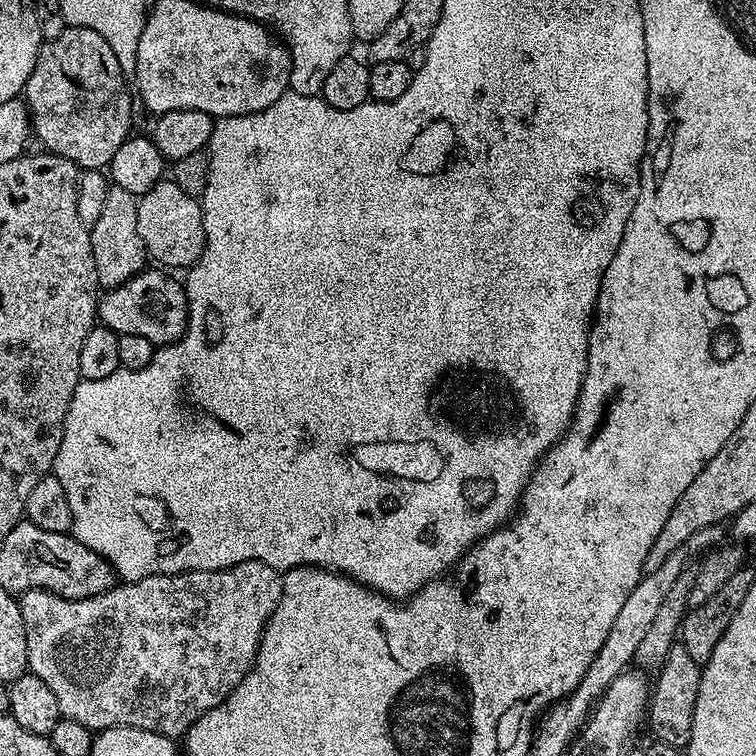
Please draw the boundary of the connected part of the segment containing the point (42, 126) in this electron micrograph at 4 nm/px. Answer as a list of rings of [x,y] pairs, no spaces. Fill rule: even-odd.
[[[68,26],[58,38],[44,40],[22,93],[31,113],[30,128],[35,139],[37,136],[44,143],[41,145],[55,156],[70,158],[81,170],[107,169],[118,146],[133,131],[134,96],[128,93],[124,80],[126,73],[102,34]]]

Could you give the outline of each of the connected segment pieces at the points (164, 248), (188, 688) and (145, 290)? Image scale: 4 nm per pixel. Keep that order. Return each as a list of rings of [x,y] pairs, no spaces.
[[[165,178],[137,199],[136,209],[138,234],[142,238],[144,249],[157,265],[168,270],[187,270],[196,263],[204,249],[204,223],[197,197],[186,194],[186,190],[179,188],[171,178]]]
[[[238,562],[238,566],[213,572],[179,572],[176,576],[147,576],[141,580],[117,583],[109,592],[87,596],[81,600],[67,600],[53,592],[35,588],[19,597],[22,622],[26,622],[28,672],[42,678],[42,682],[50,686],[54,698],[58,698],[60,714],[65,720],[73,720],[91,730],[114,726],[138,726],[138,730],[154,730],[154,734],[180,738],[190,730],[194,722],[198,722],[198,718],[202,718],[202,714],[217,708],[251,670],[253,662],[256,661],[256,652],[260,649],[260,635],[274,614],[282,598],[283,589],[283,575],[274,566],[266,566],[266,562]]]
[[[152,266],[122,286],[107,289],[98,300],[99,323],[120,336],[142,334],[157,346],[181,340],[188,329],[188,294],[185,285],[172,276],[175,275]]]

